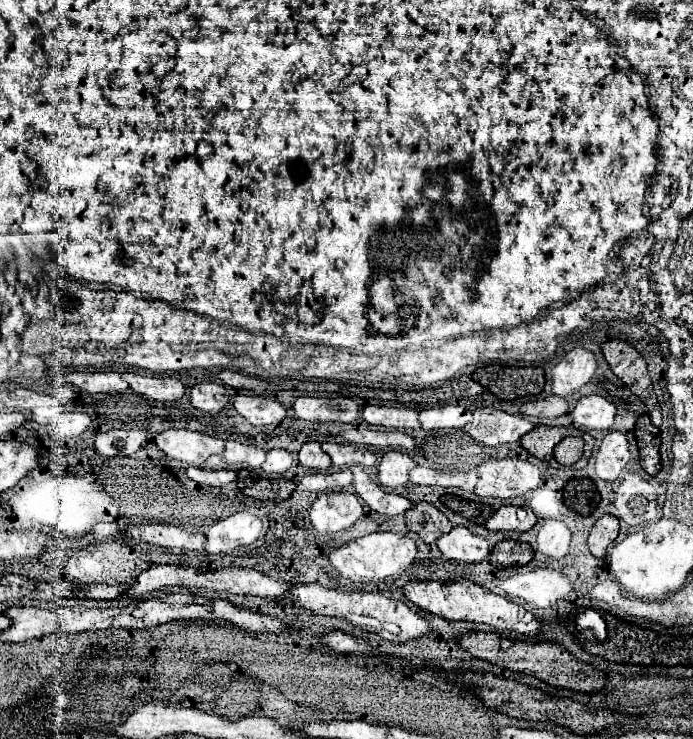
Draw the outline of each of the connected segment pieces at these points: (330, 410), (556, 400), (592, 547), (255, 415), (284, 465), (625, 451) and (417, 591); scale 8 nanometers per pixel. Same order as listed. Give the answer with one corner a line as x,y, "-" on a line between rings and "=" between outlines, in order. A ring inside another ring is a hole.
337,395
334,398
301,396
294,402
298,418
308,422
356,422
358,404
352,398
=
550,394
546,398
542,398
542,400
522,404
520,412
526,414
526,416
532,416
532,418
558,418
558,416
568,414
570,406
568,406
566,398
=
606,514
598,518
590,530
588,538
588,550
594,556
604,556
606,548
616,540
618,536
618,518
612,514
=
238,394
234,398
234,408
240,416
244,416
254,426
268,426
268,424
280,424
286,416
286,410
280,402
268,398
268,396
248,396
=
270,450
266,454
266,462
262,464
262,470
266,474
282,474
282,472
290,470
292,464
294,462
286,450
=
614,430
608,432
596,454
596,474
602,480
614,482
628,462
630,462
630,448
626,436
=
452,580
452,582
408,582
404,586
404,594
408,600
412,600
418,608
424,608
432,614
438,614
446,620
464,620
474,624
488,624
498,630
514,630
526,636
534,636
544,628
544,622
538,620
532,612
528,612
524,606
514,604
512,600
498,596
470,580

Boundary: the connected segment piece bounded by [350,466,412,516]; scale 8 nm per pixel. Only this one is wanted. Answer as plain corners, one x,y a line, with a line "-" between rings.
352,466
350,468
354,474
354,490
356,494
376,512
380,514
388,514
388,516
396,516
396,514
404,514
412,502
406,500
404,496
396,494
396,492
386,492
380,484
372,482
370,476
362,470
362,466

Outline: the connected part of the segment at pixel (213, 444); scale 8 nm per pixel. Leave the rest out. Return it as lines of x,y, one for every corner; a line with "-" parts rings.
164,430
154,440
168,458
182,460
192,466
200,466
208,456
220,454
224,450
222,440
192,430

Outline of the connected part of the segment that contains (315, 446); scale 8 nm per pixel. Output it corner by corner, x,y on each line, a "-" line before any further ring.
306,442
300,452
298,452
298,460
302,466
308,468
318,468
318,470
328,470
332,466
330,456
326,456
320,448
318,442

